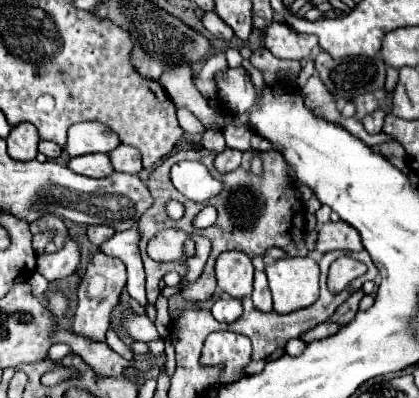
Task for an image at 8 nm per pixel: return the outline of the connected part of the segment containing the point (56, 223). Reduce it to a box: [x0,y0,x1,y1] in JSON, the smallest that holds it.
[29,216,67,252]

